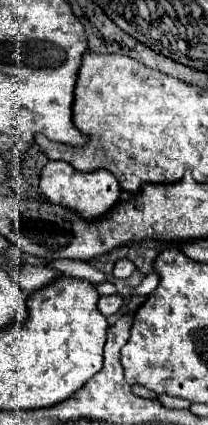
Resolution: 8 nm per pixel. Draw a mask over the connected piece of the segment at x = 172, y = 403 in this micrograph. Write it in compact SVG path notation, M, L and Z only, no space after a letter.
M160 395L158 401L168 407L168 409L188 409L190 403L186 399L180 399L180 397L170 397L170 395Z

